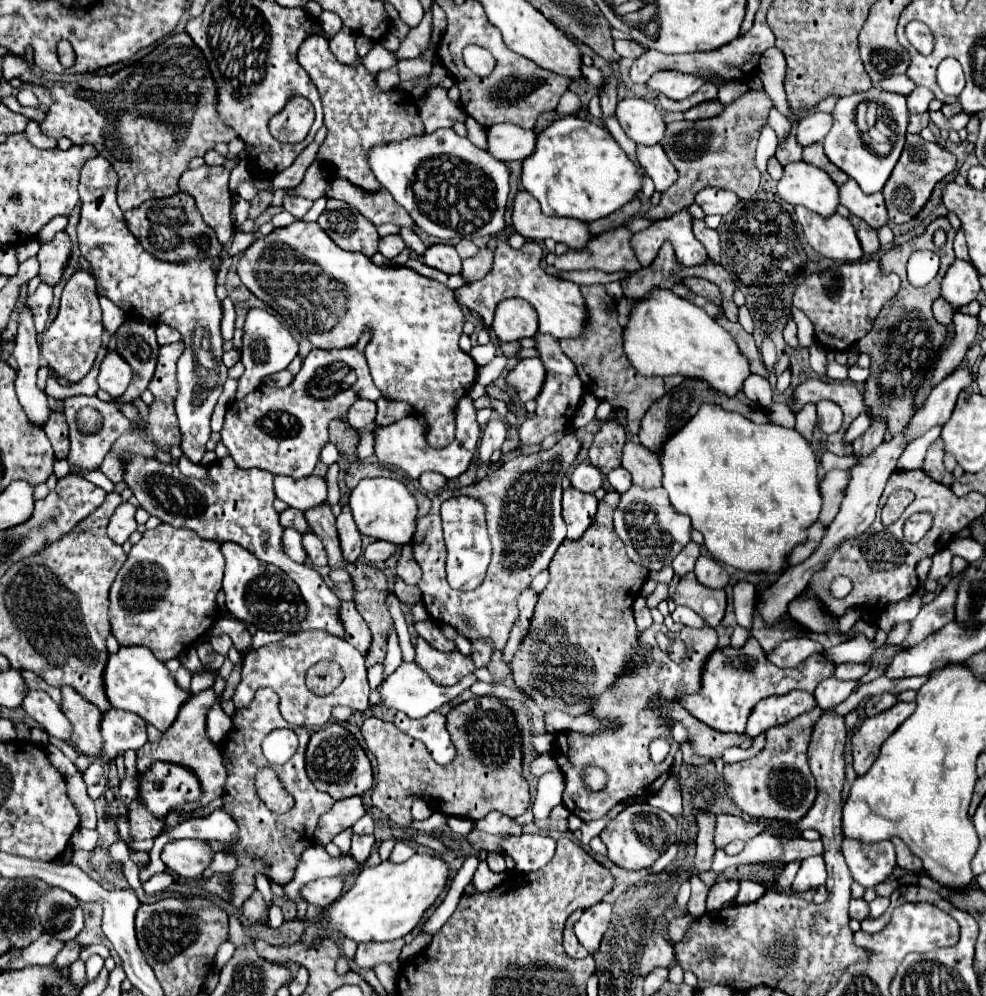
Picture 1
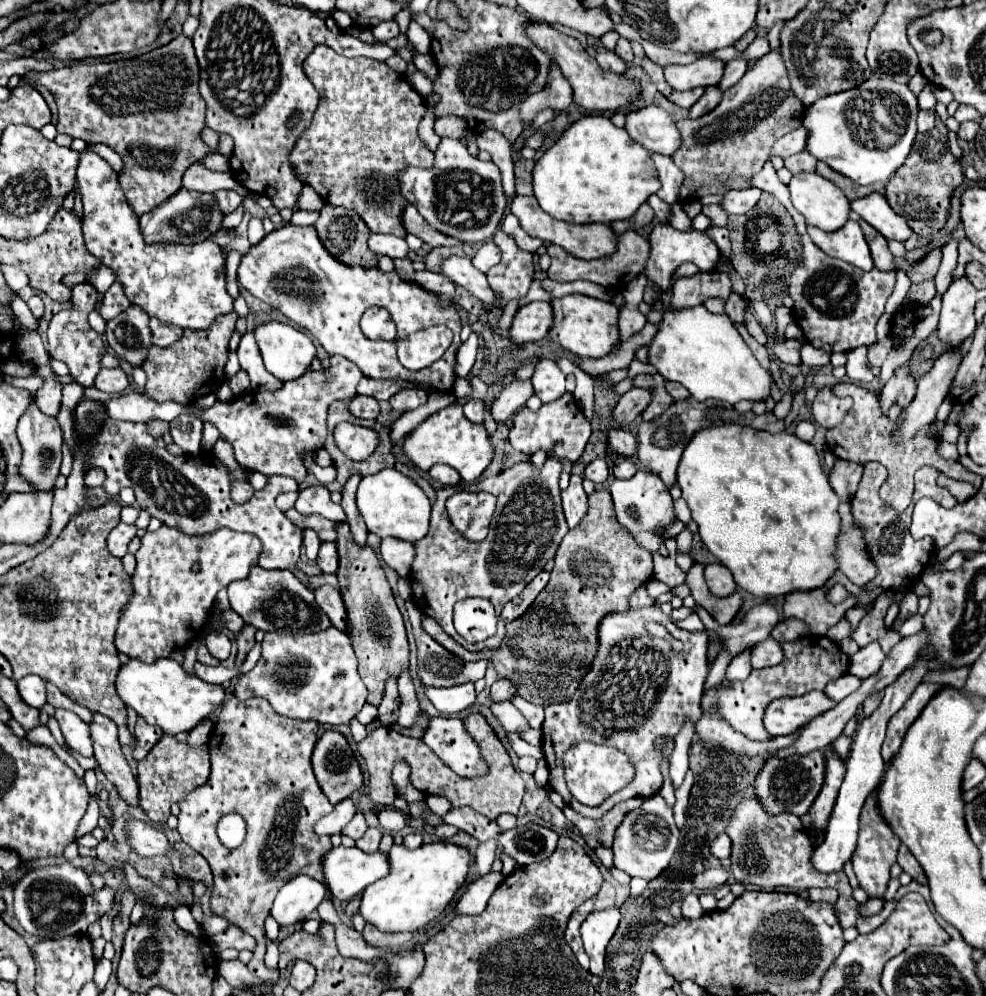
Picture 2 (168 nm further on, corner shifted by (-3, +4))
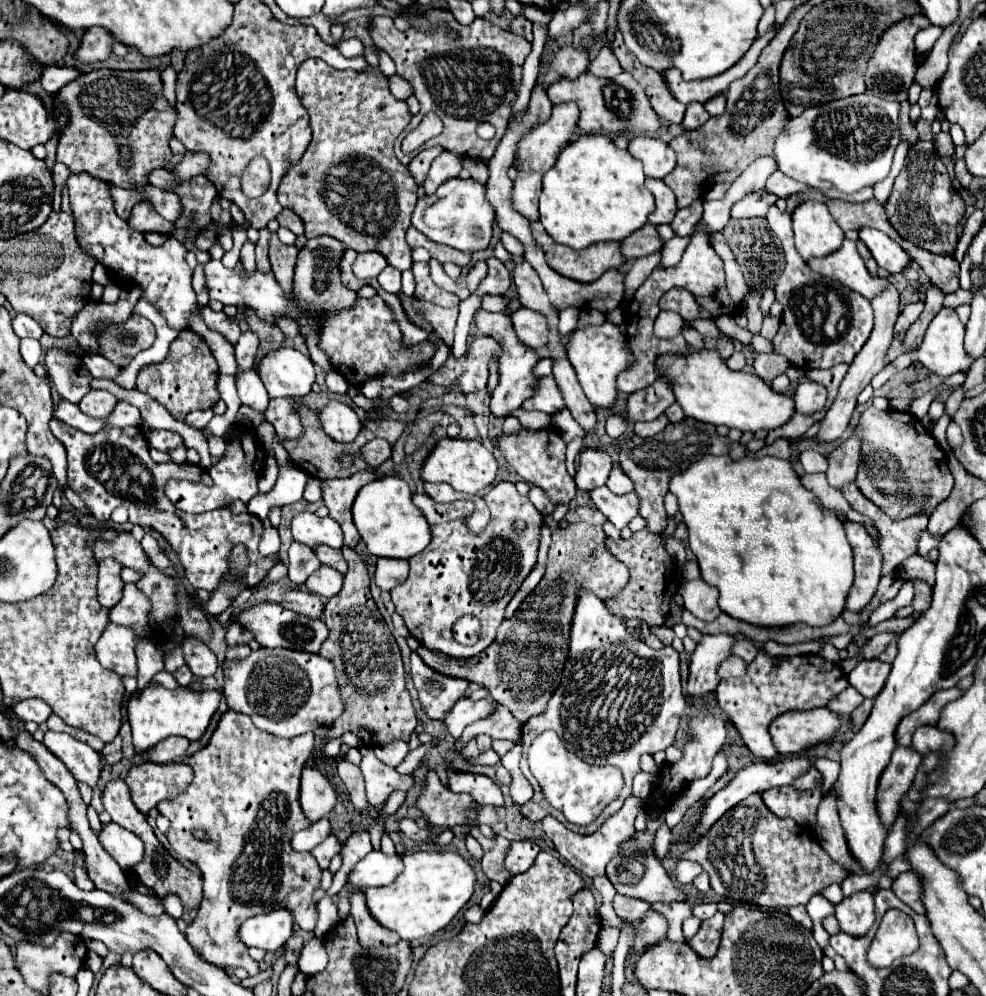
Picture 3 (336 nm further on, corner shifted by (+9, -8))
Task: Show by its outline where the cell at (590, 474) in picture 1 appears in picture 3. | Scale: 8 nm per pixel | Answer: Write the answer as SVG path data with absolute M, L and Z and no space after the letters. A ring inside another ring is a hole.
M584 447L578 457L576 469L576 487L582 491L592 491L606 485L606 479L612 469L612 457L604 449Z

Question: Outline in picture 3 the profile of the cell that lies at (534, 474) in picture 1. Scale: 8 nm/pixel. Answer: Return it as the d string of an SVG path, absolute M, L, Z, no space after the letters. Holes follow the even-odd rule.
M500 481L500 483L490 487L490 491L484 495L484 499L486 499L486 505L490 509L490 523L486 525L486 529L482 529L478 535L474 535L464 525L465 519L474 510L471 501L458 500L451 504L441 504L436 503L428 495L414 495L412 497L414 505L420 507L420 511L424 513L424 517L430 523L432 543L422 553L410 557L410 575L408 575L408 579L402 585L398 585L398 587L394 587L390 591L392 601L396 605L396 613L404 619L408 631L426 649L438 651L438 653L444 653L444 655L456 657L456 659L474 657L474 655L482 653L494 641L496 629L504 619L506 605L510 603L510 599L514 597L514 593L518 591L518 587L522 585L526 575L532 571L532 567L536 563L536 555L538 555L542 513L528 501L528 497L520 495L512 483ZM516 517L522 517L526 521L526 525L528 525L528 529L526 529L526 533L522 537L514 535L514 531L512 531L512 519L516 519ZM462 615L474 615L474 617L480 619L478 643L472 645L472 647L460 647L460 643L452 635L452 627Z

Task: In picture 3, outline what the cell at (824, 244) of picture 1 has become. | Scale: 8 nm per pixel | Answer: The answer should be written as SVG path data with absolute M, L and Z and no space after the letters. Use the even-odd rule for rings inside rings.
M844 239L844 245L834 255L826 255L822 259L812 259L808 265L812 271L816 271L824 277L830 277L834 281L840 281L844 287L864 295L868 301L872 297L876 297L878 293L886 291L890 285L890 281L886 277L876 279L868 273L854 241L848 241L848 239Z

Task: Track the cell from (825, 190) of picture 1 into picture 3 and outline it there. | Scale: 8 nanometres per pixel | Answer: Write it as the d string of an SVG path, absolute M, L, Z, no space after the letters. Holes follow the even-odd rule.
M806 201L796 207L792 215L796 249L800 257L808 259L824 257L840 249L844 231L838 227L828 207L820 201Z

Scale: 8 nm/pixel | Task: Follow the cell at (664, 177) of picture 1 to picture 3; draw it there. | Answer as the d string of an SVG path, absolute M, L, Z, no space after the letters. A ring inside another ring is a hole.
M650 177L646 179L646 187L656 199L656 209L648 217L648 223L652 223L652 225L664 225L664 223L670 225L676 211L678 211L676 197L672 195L672 189L666 183L662 183L660 179L650 179Z

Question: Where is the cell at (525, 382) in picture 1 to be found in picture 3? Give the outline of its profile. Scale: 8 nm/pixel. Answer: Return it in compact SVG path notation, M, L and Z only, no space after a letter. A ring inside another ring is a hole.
M552 375L540 379L538 383L538 391L532 399L528 399L524 405L522 405L526 411L542 411L546 415L554 415L558 411L562 411L566 407L562 395L560 395L560 389L554 381Z

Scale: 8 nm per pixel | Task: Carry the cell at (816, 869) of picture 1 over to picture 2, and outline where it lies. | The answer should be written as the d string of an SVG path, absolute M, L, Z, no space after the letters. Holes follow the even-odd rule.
M918 659L912 667L908 667L900 679L896 679L896 683L890 683L886 689L884 689L884 699L880 703L880 707L870 715L870 717L864 717L860 721L860 727L858 727L858 733L854 735L854 743L852 743L852 753L846 761L846 777L842 781L842 787L840 787L840 793L838 793L838 799L836 799L836 805L834 805L834 811L832 811L832 819L828 823L828 831L826 831L826 837L824 841L814 849L812 853L812 867L820 873L834 873L834 871L840 871L844 867L844 863L850 859L852 851L856 849L856 839L858 839L858 827L860 827L860 811L864 807L864 801L868 797L868 793L872 793L872 789L878 785L876 781L880 781L884 769L886 769L886 763L880 755L880 745L884 741L884 733L886 733L886 723L888 719L902 707L902 703L912 695L912 691L920 685L924 673L928 673L928 663L924 663L924 659Z

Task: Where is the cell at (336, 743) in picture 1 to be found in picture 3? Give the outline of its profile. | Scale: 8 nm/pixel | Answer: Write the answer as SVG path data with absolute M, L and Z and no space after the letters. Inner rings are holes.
M304 767L300 781L300 807L308 821L326 817L336 805L336 791L330 781L314 767Z

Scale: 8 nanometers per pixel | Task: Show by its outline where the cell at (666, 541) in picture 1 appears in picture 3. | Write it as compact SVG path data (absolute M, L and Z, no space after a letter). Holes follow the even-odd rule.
M598 487L596 491L590 491L590 499L594 507L610 521L616 529L622 529L628 525L632 517L638 515L638 497L636 493L630 495L614 495L608 487Z

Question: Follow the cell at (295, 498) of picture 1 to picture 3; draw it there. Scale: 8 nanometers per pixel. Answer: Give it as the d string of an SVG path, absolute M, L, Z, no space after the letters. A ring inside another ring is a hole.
M298 513L292 519L292 535L294 541L306 545L306 547L318 547L328 545L332 549L342 549L344 545L344 533L340 525L330 517L316 517L314 513Z

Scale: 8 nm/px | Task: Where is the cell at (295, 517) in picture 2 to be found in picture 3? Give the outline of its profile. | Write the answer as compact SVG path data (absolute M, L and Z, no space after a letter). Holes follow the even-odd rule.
M320 545L320 547L314 549L314 553L316 553L316 557L320 559L322 565L330 565L332 569L336 569L336 571L342 573L342 575L348 571L346 561L344 561L344 557L342 557L342 551L332 549L332 547L326 547L326 545Z

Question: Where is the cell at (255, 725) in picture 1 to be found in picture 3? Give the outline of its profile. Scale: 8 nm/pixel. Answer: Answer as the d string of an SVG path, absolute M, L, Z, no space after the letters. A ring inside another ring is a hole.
M228 711L222 715L210 743L192 757L182 759L182 763L194 769L194 779L186 787L186 791L156 805L160 815L170 819L170 831L166 833L166 837L172 849L182 857L194 861L204 875L204 899L200 903L196 919L186 927L186 939L194 947L196 955L200 955L200 959L220 969L244 967L250 975L258 973L258 963L248 957L248 949L238 941L236 935L238 927L252 915L268 913L278 905L292 911L294 923L300 929L310 931L316 925L318 915L316 905L312 903L312 893L320 885L322 871L310 853L296 853L290 847L292 835L310 825L300 809L298 787L300 771L313 749L313 732L292 739L280 739L256 729L248 715ZM194 827L202 827L208 833L208 841L196 841L190 833Z

